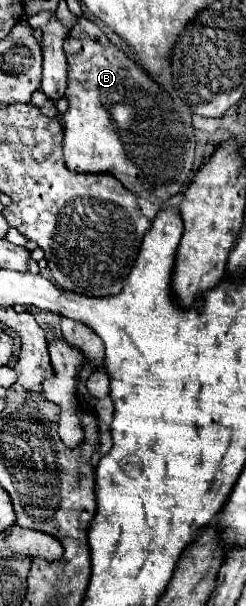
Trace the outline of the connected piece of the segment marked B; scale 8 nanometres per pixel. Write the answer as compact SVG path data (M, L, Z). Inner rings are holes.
M96 27L96 39L88 37L86 33L78 33L76 29L70 31L70 35L66 37L64 41L64 53L66 53L66 61L68 61L68 89L66 89L66 99L70 103L68 111L64 113L64 161L66 161L66 167L74 173L110 173L114 175L128 191L136 193L138 197L142 199L148 199L152 201L154 205L162 205L164 201L168 201L170 197L174 197L176 193L180 193L188 181L190 181L190 175L192 175L192 169L194 169L194 147L196 147L196 141L194 141L194 125L192 125L192 113L188 111L188 107L184 107L184 103L176 103L176 99L172 99L166 91L160 89L158 83L154 83L154 79L140 67L136 65L130 57L126 57L98 27ZM116 105L132 105L132 137L130 133L120 133L118 131L118 125L114 123L114 109Z

